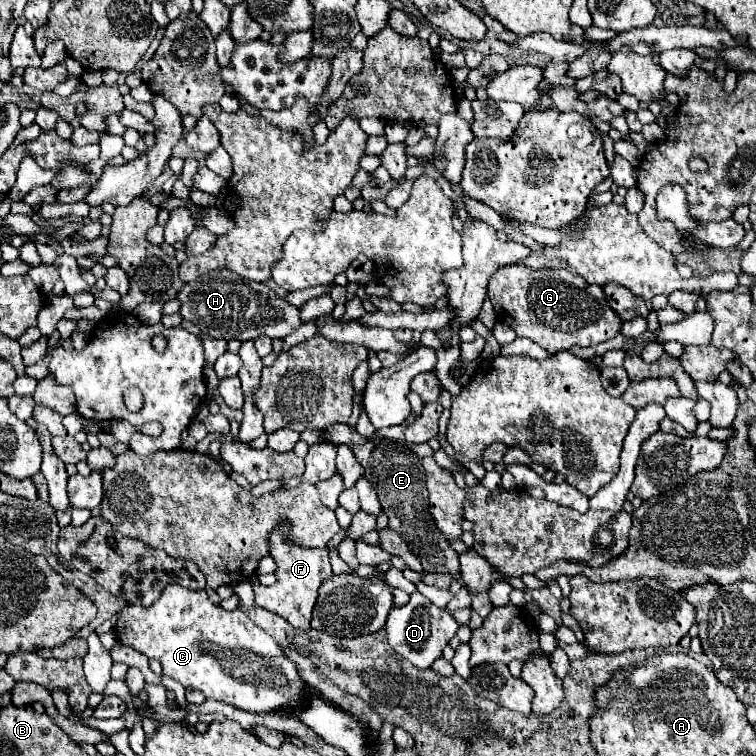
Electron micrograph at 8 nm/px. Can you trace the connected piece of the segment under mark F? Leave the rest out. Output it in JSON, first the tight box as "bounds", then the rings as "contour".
{"bounds":[254,526,332,630],"contour":[[[284,526],[272,532],[272,550],[270,556],[276,560],[276,576],[278,582],[274,586],[260,586],[254,590],[256,594],[256,606],[262,606],[284,620],[288,620],[294,628],[300,630],[310,630],[310,618],[312,618],[312,608],[318,598],[318,588],[324,580],[332,578],[330,570],[330,558],[326,548],[302,548],[302,546],[292,546],[284,542]]]}

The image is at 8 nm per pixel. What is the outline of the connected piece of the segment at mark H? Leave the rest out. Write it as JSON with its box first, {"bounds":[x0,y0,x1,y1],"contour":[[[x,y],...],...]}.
{"bounds":[176,270,300,340],"contour":[[[214,270],[184,284],[176,298],[180,302],[178,314],[184,320],[194,322],[202,334],[208,334],[212,338],[224,340],[232,338],[254,340],[258,336],[286,338],[300,326],[296,306],[288,304],[262,282],[238,278],[238,274],[232,274],[230,270]]]}

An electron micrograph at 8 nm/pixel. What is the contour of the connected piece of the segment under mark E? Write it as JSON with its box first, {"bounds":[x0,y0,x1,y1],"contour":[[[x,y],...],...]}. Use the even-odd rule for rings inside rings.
{"bounds":[326,424,460,574],"contour":[[[346,424],[332,426],[326,430],[326,438],[334,444],[346,444],[352,446],[352,452],[356,460],[364,466],[366,474],[364,478],[372,484],[372,488],[378,492],[378,500],[382,504],[382,510],[388,516],[388,528],[392,528],[396,534],[402,536],[402,540],[408,544],[412,554],[422,562],[424,572],[440,572],[440,574],[460,574],[458,568],[458,552],[450,546],[446,536],[436,528],[434,518],[428,508],[428,490],[426,490],[426,474],[420,464],[420,458],[408,450],[406,446],[394,442],[394,440],[378,440],[372,442],[364,436],[360,436],[356,430],[352,430]]]}

